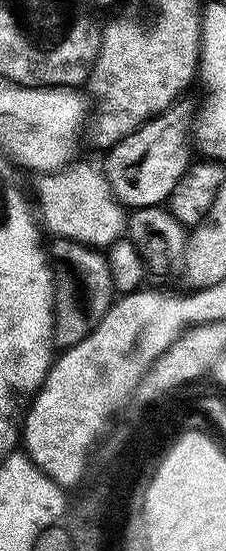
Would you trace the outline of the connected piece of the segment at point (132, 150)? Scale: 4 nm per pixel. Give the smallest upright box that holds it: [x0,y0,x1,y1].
[104,102,192,209]

